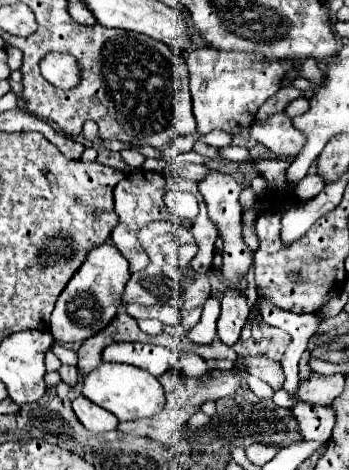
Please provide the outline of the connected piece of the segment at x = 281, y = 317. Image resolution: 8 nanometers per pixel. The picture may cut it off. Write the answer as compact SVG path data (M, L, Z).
M260 296L260 312L268 324L286 330L292 336L292 344L288 346L282 358L282 370L286 376L284 388L288 392L294 392L298 382L300 356L304 354L308 340L316 334L320 320L314 314L294 314L288 310L276 310L276 306L266 296Z

